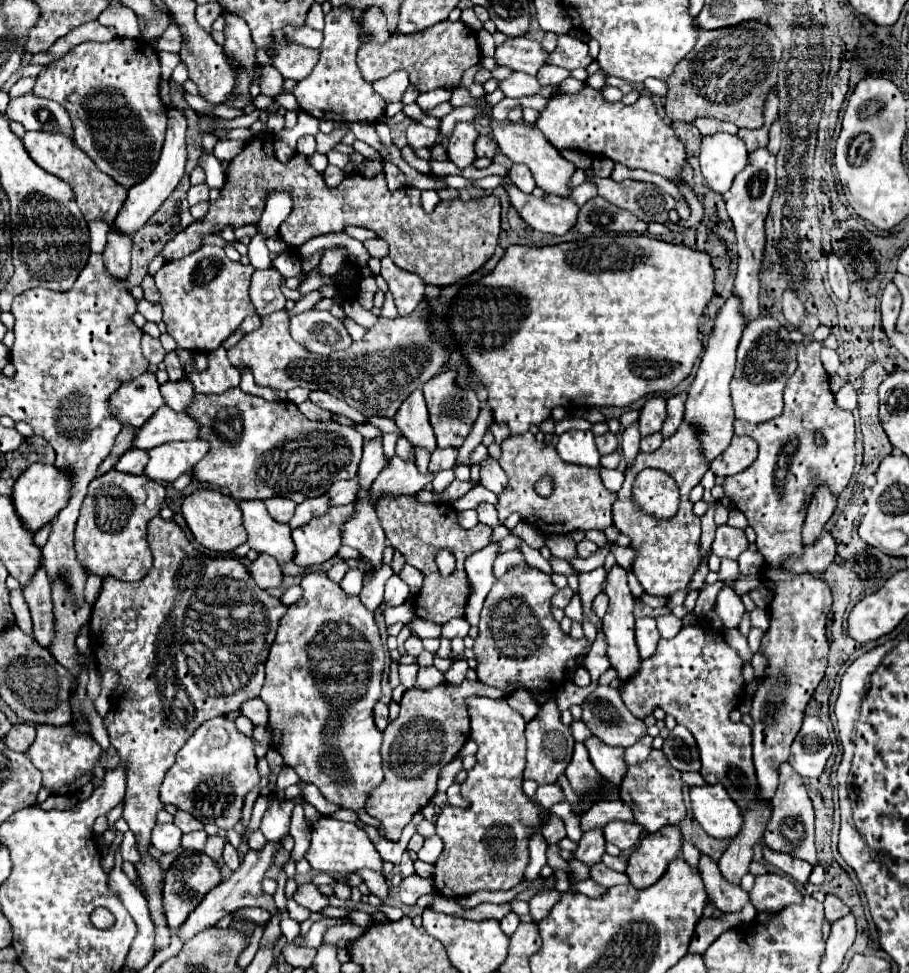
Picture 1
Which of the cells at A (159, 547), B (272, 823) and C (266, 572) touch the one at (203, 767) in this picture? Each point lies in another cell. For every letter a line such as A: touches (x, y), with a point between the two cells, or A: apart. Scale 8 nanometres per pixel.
A: touches (179, 750)
B: apart
C: apart

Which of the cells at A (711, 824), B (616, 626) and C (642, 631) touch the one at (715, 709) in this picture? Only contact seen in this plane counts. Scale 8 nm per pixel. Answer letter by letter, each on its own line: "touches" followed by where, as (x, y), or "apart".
A: touches (727, 793)
B: touches (633, 674)
C: touches (653, 652)

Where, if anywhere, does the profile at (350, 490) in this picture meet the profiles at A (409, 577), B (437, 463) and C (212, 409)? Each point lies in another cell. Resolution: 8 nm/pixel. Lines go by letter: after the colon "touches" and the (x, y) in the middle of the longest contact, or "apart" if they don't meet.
A: apart
B: apart
C: touches (340, 479)

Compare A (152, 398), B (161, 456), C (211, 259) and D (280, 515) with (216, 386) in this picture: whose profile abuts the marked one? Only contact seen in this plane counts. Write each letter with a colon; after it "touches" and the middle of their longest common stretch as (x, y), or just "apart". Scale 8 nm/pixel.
A: apart
B: apart
C: touches (214, 350)
D: apart

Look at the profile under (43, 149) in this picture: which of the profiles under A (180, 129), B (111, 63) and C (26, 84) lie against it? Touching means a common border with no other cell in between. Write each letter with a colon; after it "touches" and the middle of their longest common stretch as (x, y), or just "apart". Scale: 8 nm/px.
A: touches (121, 208)
B: touches (96, 165)
C: apart

